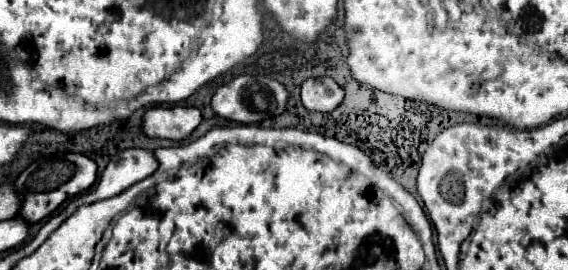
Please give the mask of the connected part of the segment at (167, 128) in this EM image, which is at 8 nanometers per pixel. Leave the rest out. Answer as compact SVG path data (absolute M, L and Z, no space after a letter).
M152 108L144 114L142 130L150 138L186 140L202 122L202 112L198 108Z

